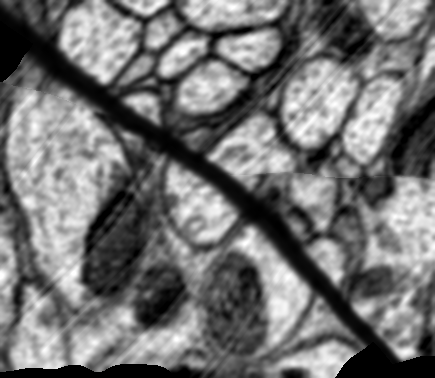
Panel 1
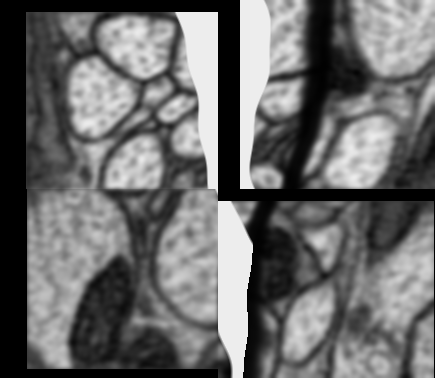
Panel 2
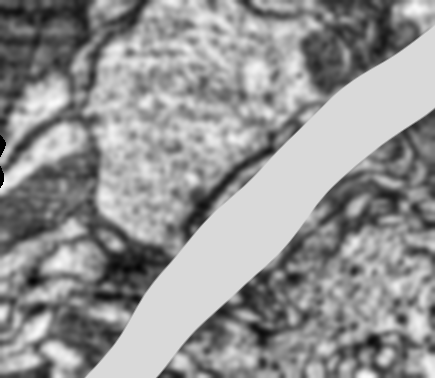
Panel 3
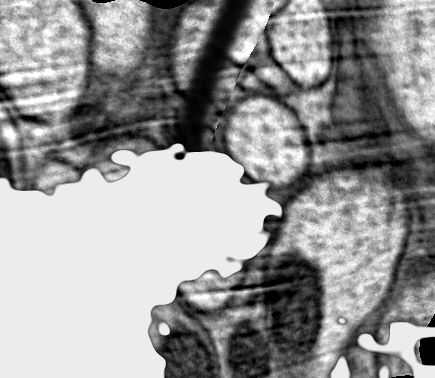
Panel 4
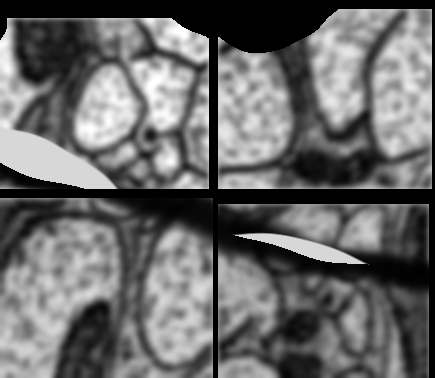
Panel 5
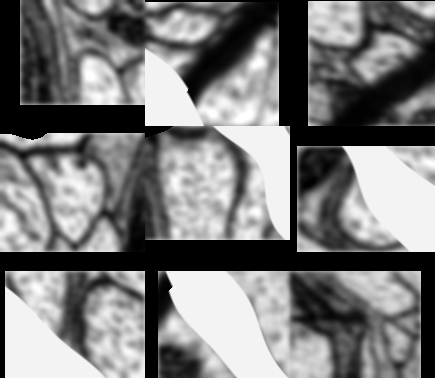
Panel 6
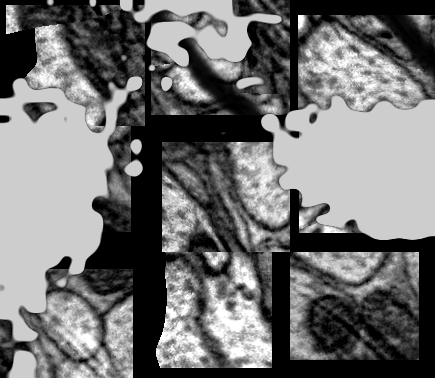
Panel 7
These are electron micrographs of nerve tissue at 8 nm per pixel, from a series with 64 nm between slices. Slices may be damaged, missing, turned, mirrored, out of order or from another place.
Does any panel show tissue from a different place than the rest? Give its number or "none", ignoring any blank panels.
3

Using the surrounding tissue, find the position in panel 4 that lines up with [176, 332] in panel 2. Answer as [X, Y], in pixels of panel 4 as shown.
[227, 321]

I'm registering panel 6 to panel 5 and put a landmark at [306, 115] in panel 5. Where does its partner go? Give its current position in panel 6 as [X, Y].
[71, 331]

